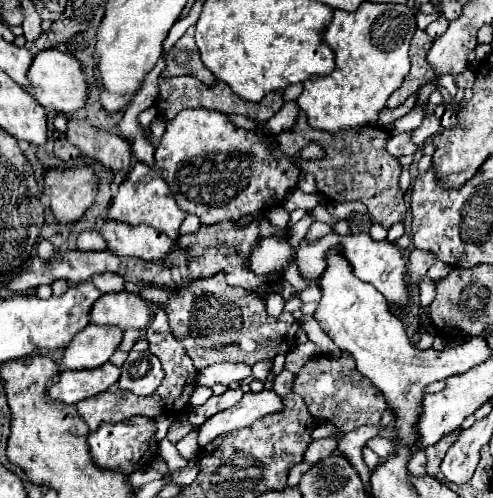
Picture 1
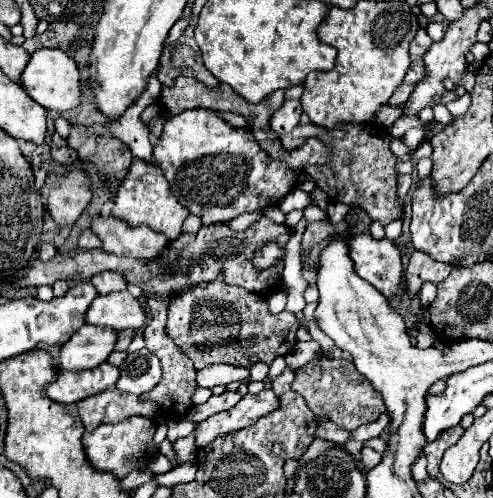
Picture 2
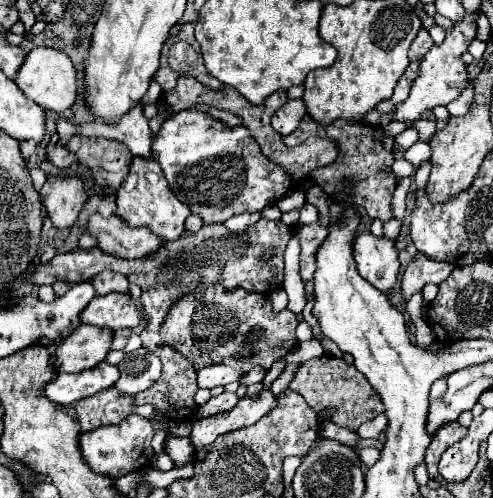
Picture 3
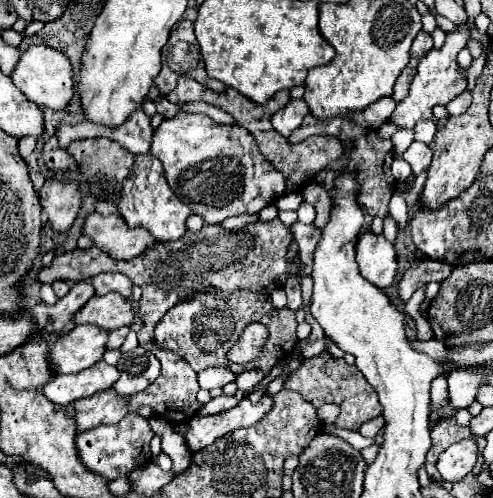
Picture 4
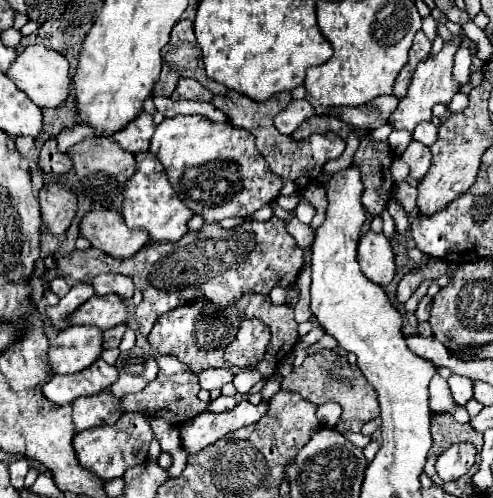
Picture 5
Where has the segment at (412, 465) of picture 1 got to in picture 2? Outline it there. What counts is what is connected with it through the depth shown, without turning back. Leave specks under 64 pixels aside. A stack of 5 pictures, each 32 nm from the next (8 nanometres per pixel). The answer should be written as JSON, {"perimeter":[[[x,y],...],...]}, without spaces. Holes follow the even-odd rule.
{"perimeter":[[[422,453],[420,458],[412,465],[412,475],[416,482],[424,482],[428,478],[428,472],[426,470],[427,460],[425,455]]]}

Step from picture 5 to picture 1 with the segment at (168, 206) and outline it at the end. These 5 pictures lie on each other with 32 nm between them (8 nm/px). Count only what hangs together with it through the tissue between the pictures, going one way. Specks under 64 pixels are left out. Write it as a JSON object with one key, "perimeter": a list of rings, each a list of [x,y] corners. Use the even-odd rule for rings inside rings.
{"perimeter":[[[136,162],[128,172],[126,180],[120,184],[116,196],[112,198],[112,208],[108,212],[108,218],[128,224],[156,224],[156,230],[164,232],[168,238],[174,240],[178,238],[178,230],[186,218],[186,212],[180,210],[180,206],[176,204],[168,184],[160,176],[160,170]]]}

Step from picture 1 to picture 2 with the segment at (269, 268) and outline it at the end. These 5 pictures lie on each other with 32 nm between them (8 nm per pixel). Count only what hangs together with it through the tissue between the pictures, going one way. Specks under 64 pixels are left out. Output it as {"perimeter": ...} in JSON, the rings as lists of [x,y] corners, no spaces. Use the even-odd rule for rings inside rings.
{"perimeter":[[[266,244],[260,254],[256,254],[256,268],[268,268],[272,266],[278,258],[284,258],[284,250],[278,248],[276,244]]]}

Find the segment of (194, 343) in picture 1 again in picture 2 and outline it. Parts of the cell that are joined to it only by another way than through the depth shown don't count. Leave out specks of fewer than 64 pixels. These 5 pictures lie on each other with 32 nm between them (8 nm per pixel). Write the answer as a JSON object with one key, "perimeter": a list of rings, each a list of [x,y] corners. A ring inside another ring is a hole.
{"perimeter":[[[216,278],[214,282],[208,282],[208,286],[194,286],[170,302],[166,336],[180,346],[180,350],[194,362],[196,370],[212,364],[252,368],[256,362],[270,366],[274,358],[286,356],[296,344],[298,326],[300,322],[292,312],[284,310],[272,314],[268,300],[262,294],[228,286],[222,278]]]}

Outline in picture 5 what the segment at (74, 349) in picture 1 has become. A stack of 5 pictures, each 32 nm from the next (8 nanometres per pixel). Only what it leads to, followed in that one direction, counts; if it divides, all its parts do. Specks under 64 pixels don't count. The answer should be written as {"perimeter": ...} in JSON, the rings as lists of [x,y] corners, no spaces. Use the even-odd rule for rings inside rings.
{"perimeter":[[[70,326],[60,330],[48,348],[48,364],[54,374],[76,374],[88,368],[102,352],[102,330],[94,326]]]}

